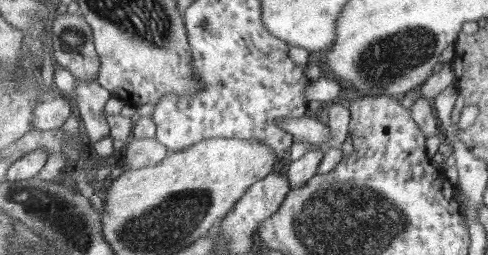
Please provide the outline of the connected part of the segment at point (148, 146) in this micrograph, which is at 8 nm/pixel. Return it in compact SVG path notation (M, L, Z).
M156 138L133 139L123 150L124 165L128 169L141 169L161 163L169 154L167 146Z

